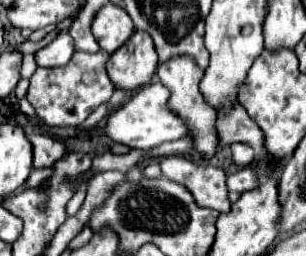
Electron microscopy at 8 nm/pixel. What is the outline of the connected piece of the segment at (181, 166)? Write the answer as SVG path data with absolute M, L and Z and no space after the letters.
M166 156L160 158L162 176L184 184L192 196L196 198L198 206L206 206L218 212L228 212L228 188L226 188L226 174L222 168L212 164L198 164L184 156Z

